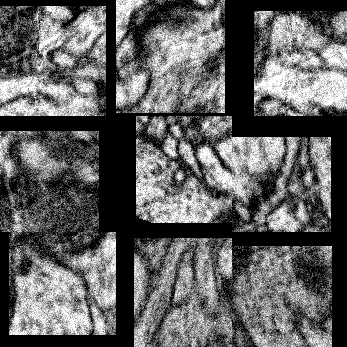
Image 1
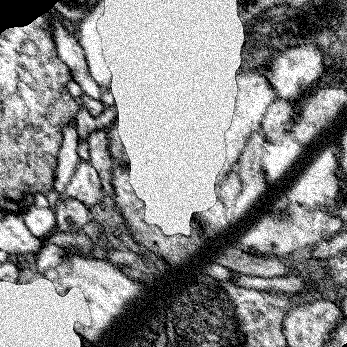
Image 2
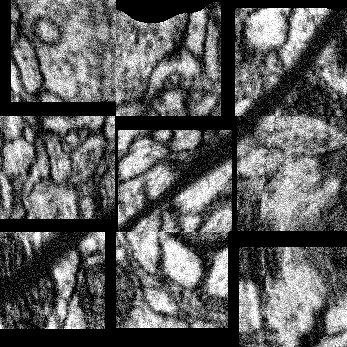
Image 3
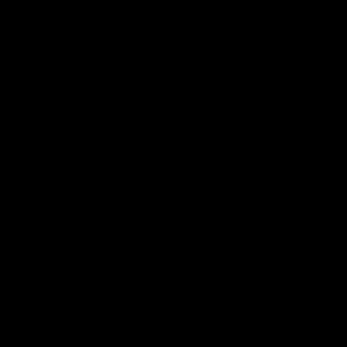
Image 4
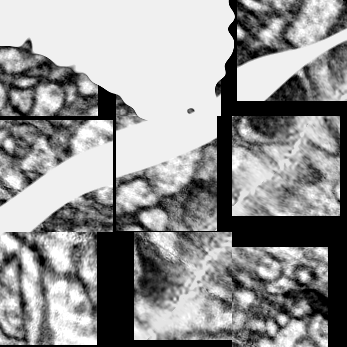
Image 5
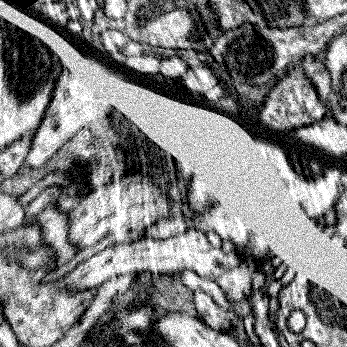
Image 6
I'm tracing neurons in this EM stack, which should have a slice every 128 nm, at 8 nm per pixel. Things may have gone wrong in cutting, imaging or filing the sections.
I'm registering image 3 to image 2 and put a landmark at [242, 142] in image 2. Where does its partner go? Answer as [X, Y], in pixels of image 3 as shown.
[250, 150]

